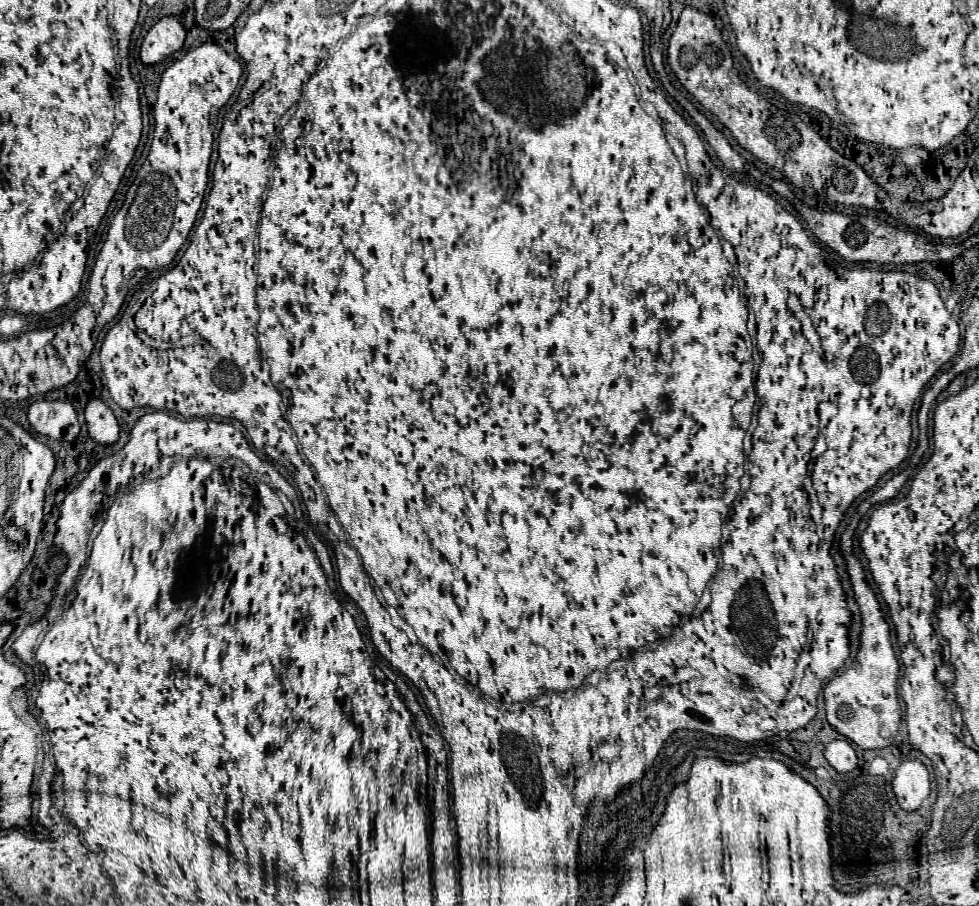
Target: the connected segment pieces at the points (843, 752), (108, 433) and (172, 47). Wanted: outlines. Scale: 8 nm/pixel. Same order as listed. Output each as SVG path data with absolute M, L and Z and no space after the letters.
M836 739L830 741L824 749L824 757L828 759L828 763L838 771L838 773L848 773L856 767L858 757L854 747L846 741L846 739Z
M90 399L84 409L84 419L86 419L88 435L92 437L92 441L100 445L112 445L118 441L118 433L120 433L118 421L112 409L104 401Z
M176 17L160 19L144 37L140 59L144 65L154 65L176 53L186 39L186 31Z

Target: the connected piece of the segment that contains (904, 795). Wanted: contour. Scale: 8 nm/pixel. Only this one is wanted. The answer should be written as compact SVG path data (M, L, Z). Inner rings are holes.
M904 761L892 781L898 803L906 811L916 811L930 795L930 775L922 761Z

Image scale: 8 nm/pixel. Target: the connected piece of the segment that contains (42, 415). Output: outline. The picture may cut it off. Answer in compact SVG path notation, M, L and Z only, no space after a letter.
M34 401L28 407L28 421L36 433L72 441L80 433L80 423L72 403L68 401Z

